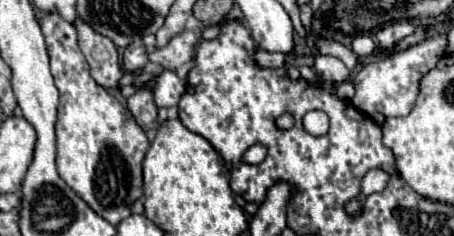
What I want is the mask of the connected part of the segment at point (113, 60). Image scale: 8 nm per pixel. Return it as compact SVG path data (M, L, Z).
M76 19L74 27L78 31L80 51L84 53L86 61L90 65L90 73L92 73L94 81L106 89L118 87L122 69L118 63L116 45L108 37L96 35L96 31L92 27L88 27L82 19Z

